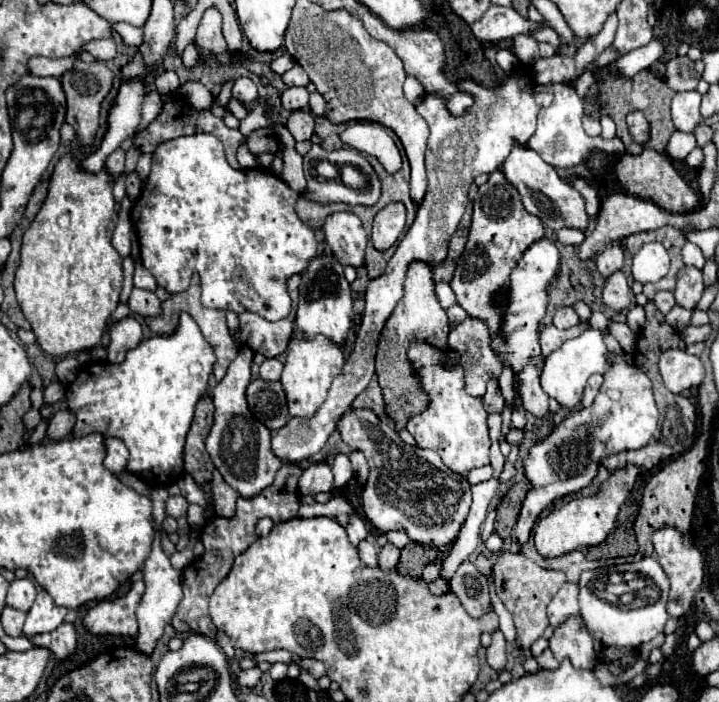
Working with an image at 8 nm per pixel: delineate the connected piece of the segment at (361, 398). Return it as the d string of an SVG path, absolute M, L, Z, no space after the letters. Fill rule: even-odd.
M373 377L371 383L367 385L367 389L361 391L361 393L355 397L355 401L353 401L351 407L353 407L353 409L369 407L369 409L373 409L377 415L385 415L383 395L381 395L381 387L379 387L379 383L377 383L377 377Z

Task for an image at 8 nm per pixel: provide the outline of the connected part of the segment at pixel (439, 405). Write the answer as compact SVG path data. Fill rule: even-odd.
M415 343L409 349L409 359L431 399L427 411L409 419L407 423L407 431L415 437L417 445L437 451L443 463L459 475L467 475L471 469L487 465L491 447L487 433L487 411L483 407L483 399L475 399L465 393L465 381L461 365L457 365L457 355L433 349L433 345Z

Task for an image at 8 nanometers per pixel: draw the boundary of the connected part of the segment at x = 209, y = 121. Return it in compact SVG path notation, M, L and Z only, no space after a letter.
M169 99L169 101L165 101L165 103L163 103L163 109L161 109L161 113L155 117L155 121L135 135L133 145L135 145L141 153L153 153L161 143L165 143L165 141L169 141L169 139L177 139L177 137L181 137L181 135L193 135L193 133L197 133L197 131L201 129L203 133L213 133L213 135L225 145L225 153L227 153L229 165L231 165L233 169L239 169L239 163L237 163L237 159L235 159L235 153L237 153L237 147L239 147L241 141L243 141L241 133L239 133L237 129L229 129L229 127L223 123L223 119L215 117L209 109L199 111L199 109L195 109L189 101L185 101L185 103L183 103L183 101L185 101L185 99Z

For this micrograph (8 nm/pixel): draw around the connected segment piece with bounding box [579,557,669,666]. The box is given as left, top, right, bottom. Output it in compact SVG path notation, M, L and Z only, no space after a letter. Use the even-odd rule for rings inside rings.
M643 557L641 561L635 561L635 567L633 571L641 571L641 573L647 573L649 579L655 581L655 585L659 587L659 601L653 601L653 603L647 603L645 607L639 607L639 609L627 609L623 605L613 605L609 601L601 601L595 593L593 593L593 581L597 577L597 571L583 571L581 573L581 579L579 579L579 607L581 607L581 617L585 621L585 627L587 631L593 635L594 648L597 657L601 658L604 653L609 651L609 661L619 659L627 666L632 666L635 661L635 653L637 647L645 641L651 641L655 635L663 633L663 627L669 619L667 611L665 611L665 601L667 601L667 593L669 593L669 579L665 577L659 561L655 557Z

